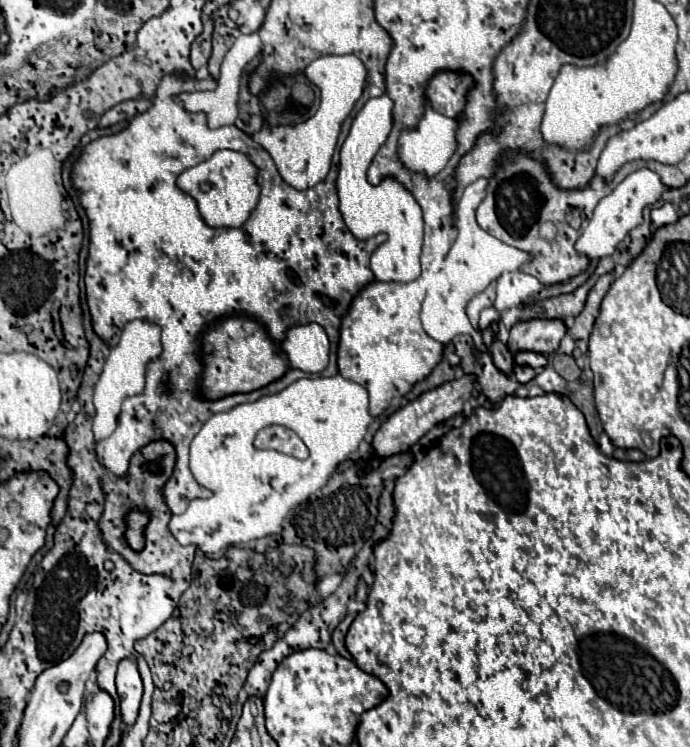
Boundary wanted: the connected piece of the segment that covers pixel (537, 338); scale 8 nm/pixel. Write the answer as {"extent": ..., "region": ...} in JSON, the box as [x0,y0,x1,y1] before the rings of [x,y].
{"extent":[508,319,566,355],"region":[[[528,319],[518,321],[510,329],[508,349],[516,351],[536,351],[542,355],[554,353],[558,349],[560,339],[566,333],[566,325],[562,319]]]}

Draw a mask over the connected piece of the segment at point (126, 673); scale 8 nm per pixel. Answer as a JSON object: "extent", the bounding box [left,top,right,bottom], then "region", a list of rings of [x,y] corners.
{"extent":[116,657,142,727],"region":[[[134,657],[122,659],[118,665],[116,673],[116,689],[120,695],[120,709],[122,709],[122,719],[130,727],[134,725],[140,709],[140,699],[142,699],[142,677],[138,673],[138,665]]]}

